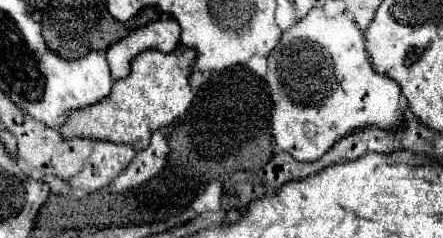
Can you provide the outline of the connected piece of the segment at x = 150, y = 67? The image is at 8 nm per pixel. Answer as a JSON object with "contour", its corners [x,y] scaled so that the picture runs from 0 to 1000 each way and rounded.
{"contour":[[[400,206],[391,223],[323,214],[300,248],[296,307],[255,349],[255,382],[228,433],[210,450],[165,466],[156,500],[138,525],[138,567],[147,584],[192,576],[228,584],[255,601],[291,601],[305,626],[327,626],[336,609],[341,559],[391,517],[395,492],[418,475],[436,424],[436,382],[427,357],[431,265],[440,248],[436,206]]]}

